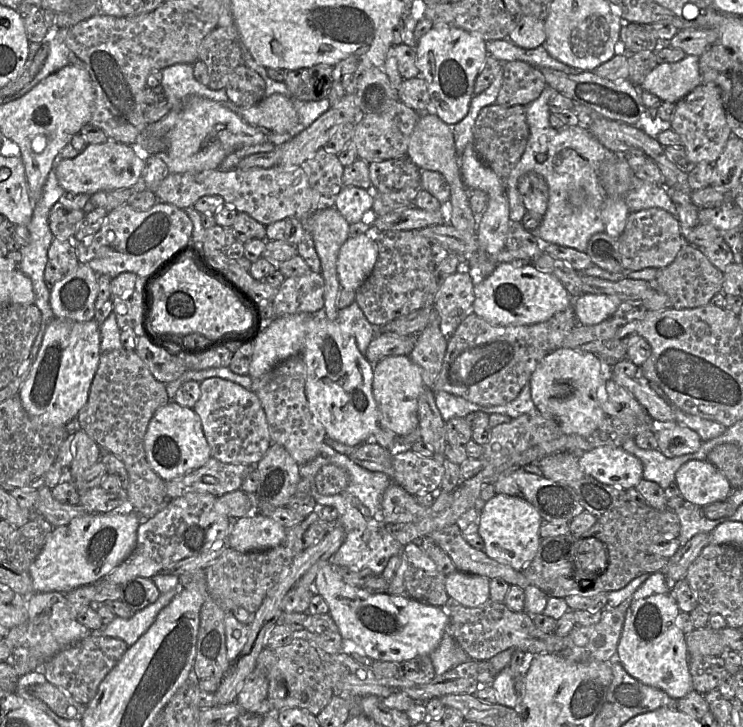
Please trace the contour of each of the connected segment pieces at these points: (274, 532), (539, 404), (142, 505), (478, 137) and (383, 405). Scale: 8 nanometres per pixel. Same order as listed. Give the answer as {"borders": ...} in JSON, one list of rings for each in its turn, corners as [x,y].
{"borders":[[[[247,515],[230,519],[227,546],[242,552],[266,550],[285,545],[286,528],[264,515]]],[[[558,348],[548,353],[537,365],[530,378],[531,397],[538,411],[546,418],[554,419],[565,434],[588,436],[599,427],[606,414],[600,401],[599,390],[608,377],[601,368],[601,360],[592,352]]],[[[122,347],[121,349],[101,353],[87,403],[77,415],[80,429],[84,430],[99,447],[106,449],[123,461],[129,477],[126,499],[131,504],[133,512],[142,520],[154,517],[170,500],[166,495],[166,482],[152,469],[144,450],[144,437],[149,421],[160,407],[169,402],[165,384],[159,382],[151,374],[135,350],[127,350]]],[[[497,103],[481,109],[475,123],[473,146],[480,161],[503,182],[521,159],[529,138],[525,106],[504,107]]],[[[389,356],[374,365],[373,394],[379,410],[379,425],[404,437],[419,425],[418,397],[425,388],[421,369],[409,356]]]]}

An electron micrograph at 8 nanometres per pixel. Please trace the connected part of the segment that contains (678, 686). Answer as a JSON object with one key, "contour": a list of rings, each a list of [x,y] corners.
{"contour":[[[661,572],[651,573],[630,598],[617,647],[619,662],[630,676],[664,691],[676,700],[694,690],[686,635],[678,626],[679,612],[665,575]]]}

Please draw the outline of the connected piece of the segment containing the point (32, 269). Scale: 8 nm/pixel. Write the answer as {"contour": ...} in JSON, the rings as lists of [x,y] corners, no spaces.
{"contour":[[[54,167],[50,170],[45,185],[43,187],[41,196],[35,204],[33,216],[27,228],[30,233],[30,240],[26,246],[21,246],[19,251],[22,255],[21,262],[19,263],[19,269],[30,278],[33,290],[35,293],[34,304],[39,308],[41,312],[41,325],[40,330],[34,340],[32,349],[30,351],[30,356],[21,364],[18,370],[18,376],[23,375],[30,365],[33,365],[39,348],[41,346],[45,330],[49,322],[55,317],[50,306],[50,288],[46,285],[44,281],[44,270],[46,263],[48,262],[48,249],[51,245],[54,236],[49,227],[49,213],[53,205],[58,202],[61,196],[65,193],[65,190],[60,186]]]}

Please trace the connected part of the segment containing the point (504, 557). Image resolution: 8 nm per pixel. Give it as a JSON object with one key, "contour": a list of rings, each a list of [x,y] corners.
{"contour":[[[496,494],[486,502],[480,512],[478,531],[484,541],[484,551],[488,557],[515,570],[523,571],[539,548],[541,541],[539,530],[542,523],[542,517],[537,509],[522,497]]]}

